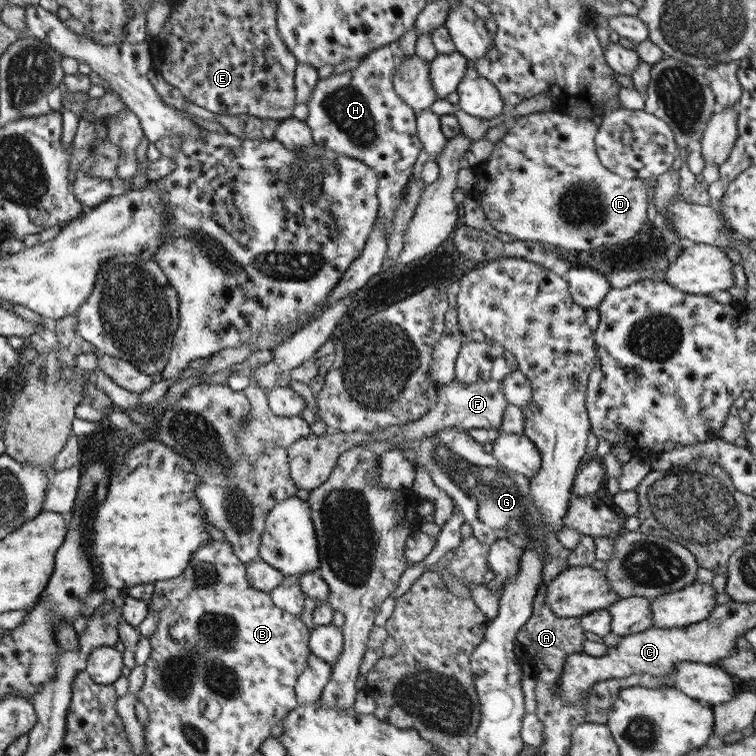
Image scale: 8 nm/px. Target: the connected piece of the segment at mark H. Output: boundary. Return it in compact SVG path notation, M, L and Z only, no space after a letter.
M397 41L379 48L367 50L360 63L338 75L329 75L318 79L313 87L309 100L306 102L308 115L304 123L309 127L312 142L321 148L338 152L339 156L346 156L367 166L377 175L376 198L378 201L377 221L386 233L385 241L391 235L391 221L399 205L403 189L412 177L412 169L422 146L416 135L416 115L395 92L392 85L392 74L395 67L406 59Z

